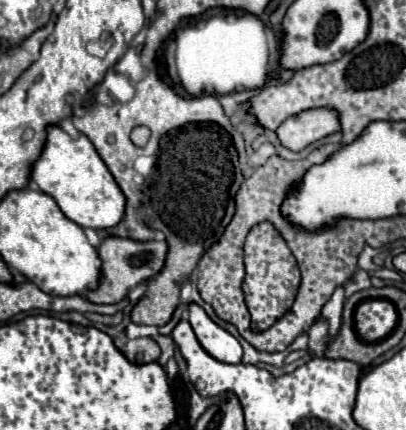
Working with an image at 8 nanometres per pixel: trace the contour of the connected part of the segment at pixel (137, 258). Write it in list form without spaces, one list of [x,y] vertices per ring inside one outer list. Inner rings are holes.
[[[105,238],[99,246],[99,256],[103,260],[103,278],[97,290],[87,294],[87,300],[95,304],[117,304],[121,302],[129,290],[141,282],[151,280],[157,276],[165,264],[167,258],[167,242],[151,240],[151,242],[137,242],[129,238]]]

